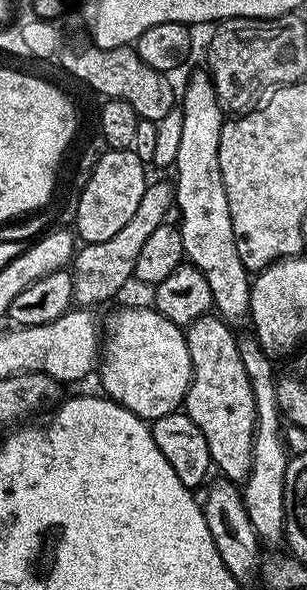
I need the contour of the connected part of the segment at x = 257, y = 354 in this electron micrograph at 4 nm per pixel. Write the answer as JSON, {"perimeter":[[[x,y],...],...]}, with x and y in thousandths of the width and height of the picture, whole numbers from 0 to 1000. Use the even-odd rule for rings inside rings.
{"perimeter":[[[805,568],[775,576],[792,625],[805,625],[805,646],[818,646],[818,666],[831,673],[831,734],[818,768],[818,802],[798,810],[785,847],[798,853],[805,876],[824,900],[853,922],[915,920],[928,912],[928,810],[948,776],[922,736],[922,705],[902,683],[906,631],[889,629],[893,610],[840,585],[834,573]]]}

